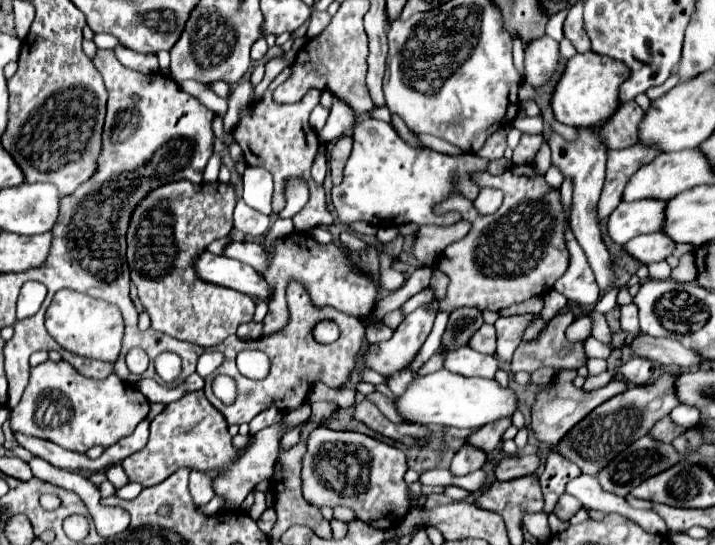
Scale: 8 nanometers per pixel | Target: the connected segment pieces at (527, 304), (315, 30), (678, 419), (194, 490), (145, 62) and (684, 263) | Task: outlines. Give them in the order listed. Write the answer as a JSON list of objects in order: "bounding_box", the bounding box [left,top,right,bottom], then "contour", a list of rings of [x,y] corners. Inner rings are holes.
[{"bounding_box":[499,296,543,316],"contour":[[[533,296],[521,304],[515,304],[511,308],[505,308],[499,312],[499,316],[513,316],[513,314],[539,314],[543,308],[543,296]]]},{"bounding_box":[307,12,331,38],"contour":[[[313,12],[313,14],[311,14],[311,20],[309,20],[307,38],[319,36],[319,34],[325,30],[325,26],[329,24],[329,20],[331,20],[331,16],[329,16],[327,12]]]},{"bounding_box":[669,406,699,426],"contour":[[[677,406],[671,410],[669,414],[671,420],[675,420],[673,424],[679,424],[679,426],[695,426],[699,422],[699,410],[697,408],[691,408],[691,406]]]},{"bounding_box":[189,472,213,506],"contour":[[[191,472],[189,474],[189,492],[191,492],[195,506],[207,504],[213,498],[213,494],[211,494],[211,474]]]},{"bounding_box":[114,46,159,74],"contour":[[[115,46],[114,52],[118,60],[132,70],[143,74],[159,71],[158,59],[154,54],[142,54],[141,52],[135,52],[135,50],[129,50],[125,46]]]},{"bounding_box":[671,254,697,282],"contour":[[[683,254],[679,260],[679,266],[671,274],[677,282],[693,282],[697,280],[697,270],[695,270],[695,258],[693,254]]]}]

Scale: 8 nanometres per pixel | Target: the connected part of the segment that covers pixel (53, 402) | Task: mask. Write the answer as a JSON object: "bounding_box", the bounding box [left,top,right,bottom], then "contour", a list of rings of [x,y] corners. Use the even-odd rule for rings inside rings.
{"bounding_box":[9,360,147,452],"contour":[[[47,360],[31,368],[29,384],[21,402],[11,410],[9,422],[13,432],[55,442],[65,450],[87,452],[91,446],[109,448],[129,436],[147,412],[147,398],[131,384],[127,386],[119,380],[117,374],[111,374],[105,380],[89,380],[63,360]]]}

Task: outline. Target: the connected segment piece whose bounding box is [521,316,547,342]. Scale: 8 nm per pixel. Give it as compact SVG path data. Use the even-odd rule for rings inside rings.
M537 316L537 318L535 318L535 320L525 328L521 340L523 340L523 342L531 342L531 340L539 338L539 334L541 334L545 328L547 328L547 322L545 322L541 316Z

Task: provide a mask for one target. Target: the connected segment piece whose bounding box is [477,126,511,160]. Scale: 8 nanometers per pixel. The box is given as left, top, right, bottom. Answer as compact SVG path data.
M501 126L495 134L491 134L491 138L487 138L485 146L477 152L479 156L485 156L489 160L497 160L497 158L503 158L503 152L507 148L507 132L511 128L509 126Z

